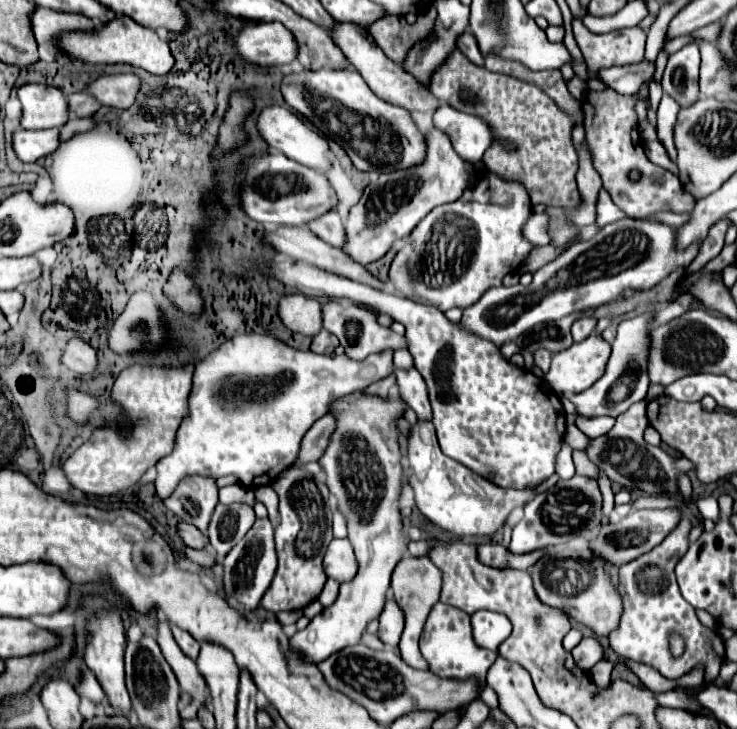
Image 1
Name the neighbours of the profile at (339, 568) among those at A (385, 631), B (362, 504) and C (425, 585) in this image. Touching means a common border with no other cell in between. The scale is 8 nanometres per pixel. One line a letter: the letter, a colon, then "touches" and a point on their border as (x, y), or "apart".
A: apart
B: touches (355, 558)
C: apart

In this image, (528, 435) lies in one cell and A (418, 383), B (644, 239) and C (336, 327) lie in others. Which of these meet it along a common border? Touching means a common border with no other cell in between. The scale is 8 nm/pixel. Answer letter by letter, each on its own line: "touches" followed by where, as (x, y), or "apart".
A: touches (427, 391)
B: touches (477, 336)
C: touches (353, 302)

